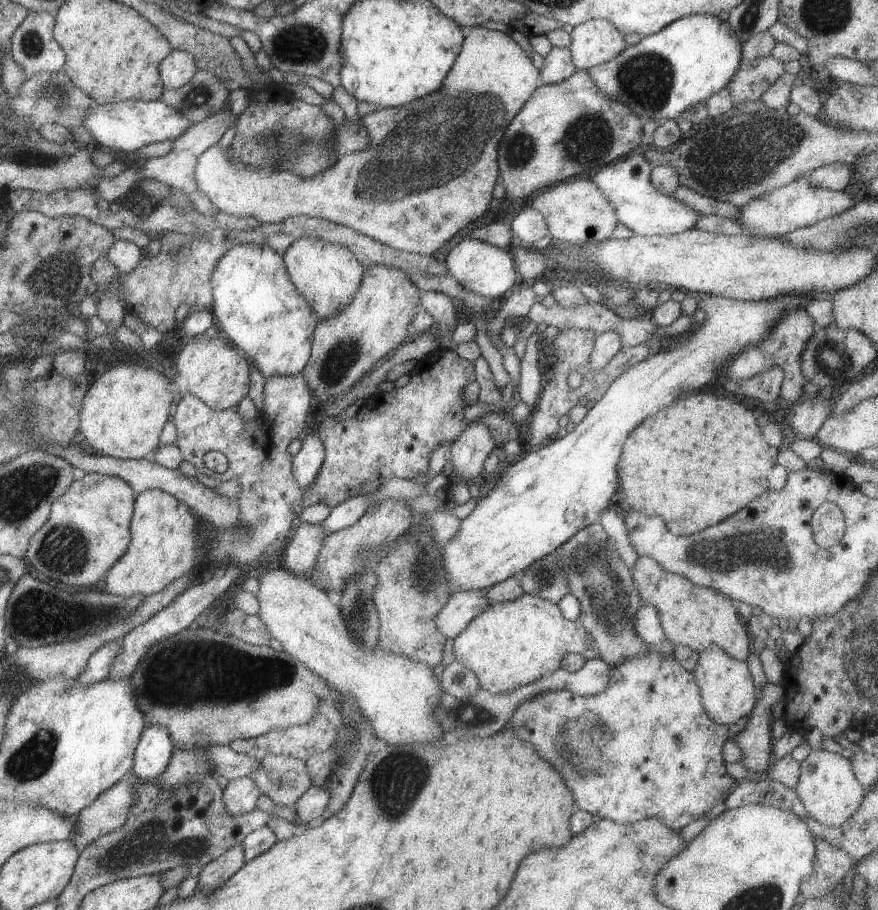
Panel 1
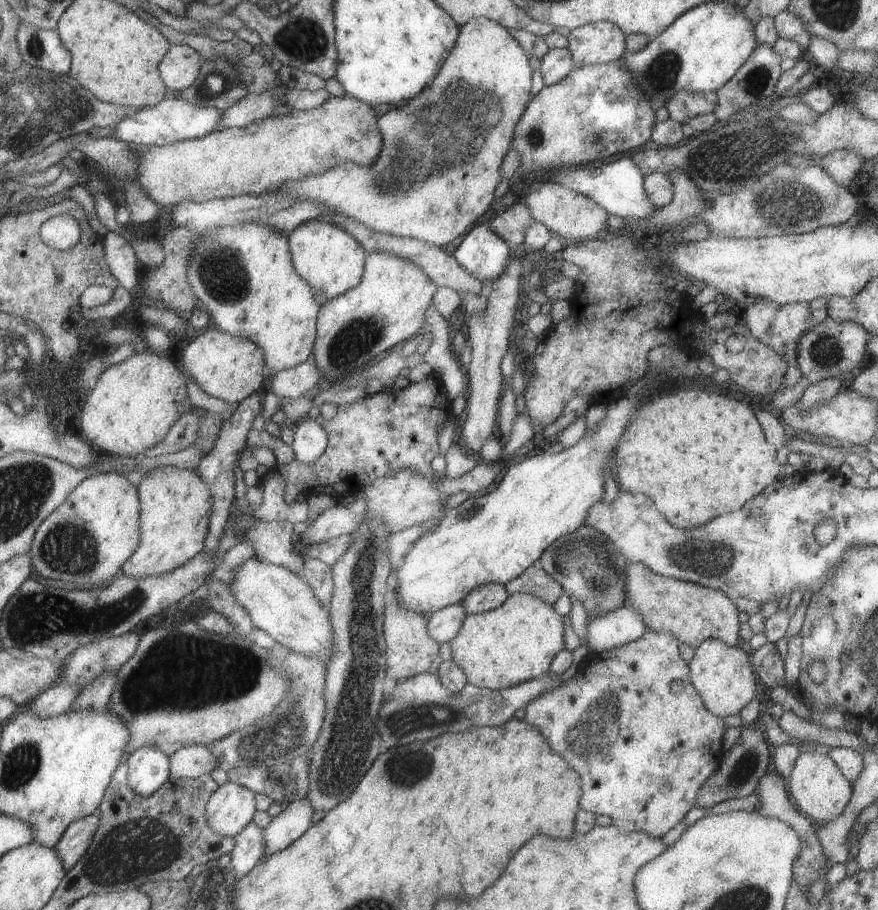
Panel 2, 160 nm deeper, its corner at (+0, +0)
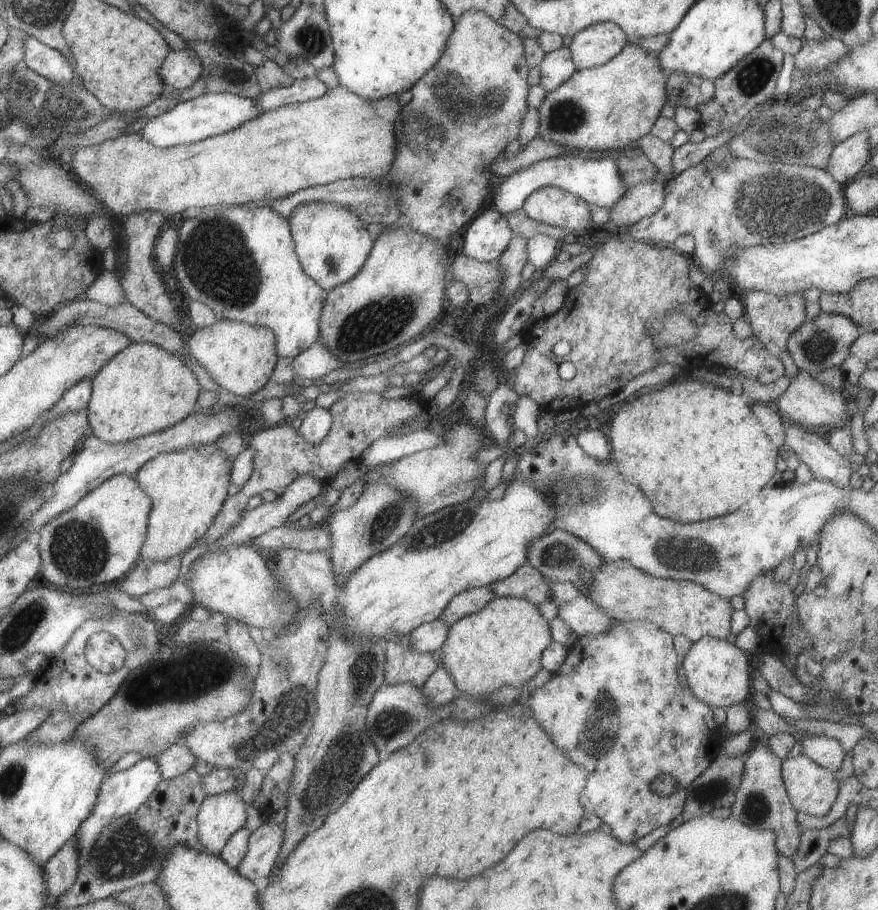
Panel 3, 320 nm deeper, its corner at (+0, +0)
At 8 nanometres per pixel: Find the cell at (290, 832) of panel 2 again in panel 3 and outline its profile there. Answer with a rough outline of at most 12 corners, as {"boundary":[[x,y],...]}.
{"boundary":[[282,823],[250,833],[236,872],[250,882],[269,878]]}

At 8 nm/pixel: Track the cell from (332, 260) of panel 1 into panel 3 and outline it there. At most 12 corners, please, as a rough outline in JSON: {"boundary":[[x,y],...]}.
{"boundary":[[336,204],[288,220],[304,274],[322,290],[349,282],[374,239]]}

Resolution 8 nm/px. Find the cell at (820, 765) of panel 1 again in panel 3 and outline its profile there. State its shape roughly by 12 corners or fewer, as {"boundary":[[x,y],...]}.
{"boundary":[[799,754],[780,774],[797,813],[825,815],[834,774]]}

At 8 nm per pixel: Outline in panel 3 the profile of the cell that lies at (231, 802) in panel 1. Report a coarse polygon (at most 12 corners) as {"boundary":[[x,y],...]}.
{"boundary":[[239,793],[205,796],[196,834],[218,856],[244,827]]}

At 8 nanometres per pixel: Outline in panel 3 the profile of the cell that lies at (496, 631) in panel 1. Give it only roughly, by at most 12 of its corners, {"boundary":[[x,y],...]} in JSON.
{"boundary":[[494,597],[448,627],[465,696],[521,688],[552,641],[535,605]]}

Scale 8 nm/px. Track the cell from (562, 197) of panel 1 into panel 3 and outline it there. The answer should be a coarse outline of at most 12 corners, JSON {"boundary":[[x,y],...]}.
{"boundary":[[556,187],[531,192],[534,222],[583,239],[595,231],[588,205]]}

